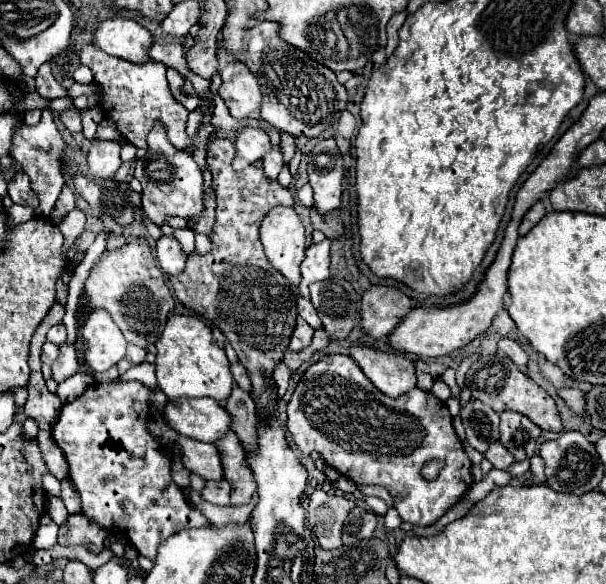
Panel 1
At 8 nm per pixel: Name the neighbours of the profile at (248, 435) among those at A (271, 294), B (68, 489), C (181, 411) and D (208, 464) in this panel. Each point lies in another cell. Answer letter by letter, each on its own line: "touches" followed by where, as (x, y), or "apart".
A: touches (254, 402)
B: apart
C: touches (229, 416)
D: apart

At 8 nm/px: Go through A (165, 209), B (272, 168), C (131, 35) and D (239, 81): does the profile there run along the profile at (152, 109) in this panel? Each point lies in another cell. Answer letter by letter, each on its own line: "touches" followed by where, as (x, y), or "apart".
A: touches (166, 133)
B: apart
C: touches (119, 57)
D: apart

